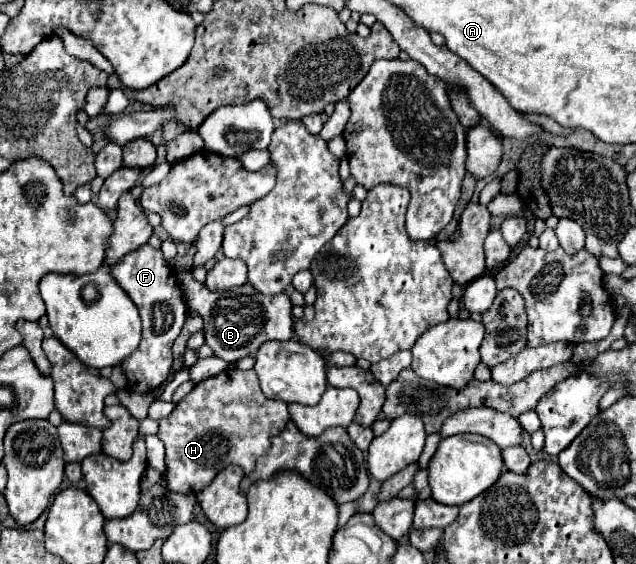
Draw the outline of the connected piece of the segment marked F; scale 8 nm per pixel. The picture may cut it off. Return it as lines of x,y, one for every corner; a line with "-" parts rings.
142,245
140,249
128,253
120,263
108,269
116,277
120,287
136,303
142,317
142,341
138,349
122,363
124,373
128,377
128,387
136,393
150,393
168,379
172,367
172,343
182,331
188,305
180,295
176,273
166,265
162,251
152,249
150,245

